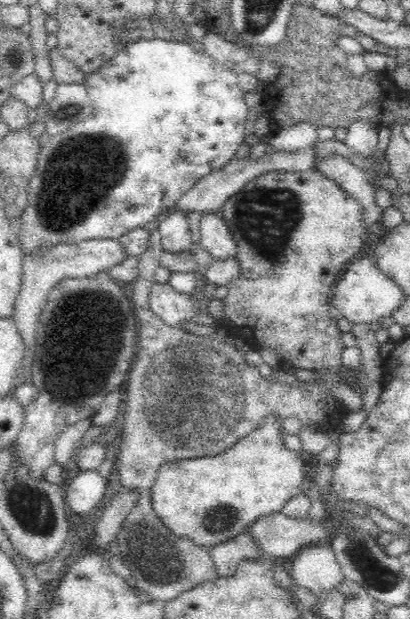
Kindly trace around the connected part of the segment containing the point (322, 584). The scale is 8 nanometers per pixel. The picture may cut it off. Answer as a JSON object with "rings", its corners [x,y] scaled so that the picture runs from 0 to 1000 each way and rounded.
{"rings":[[[798,877],[759,880],[729,889],[715,901],[710,934],[720,947],[739,947],[763,960],[817,952],[839,935],[817,893]]]}

